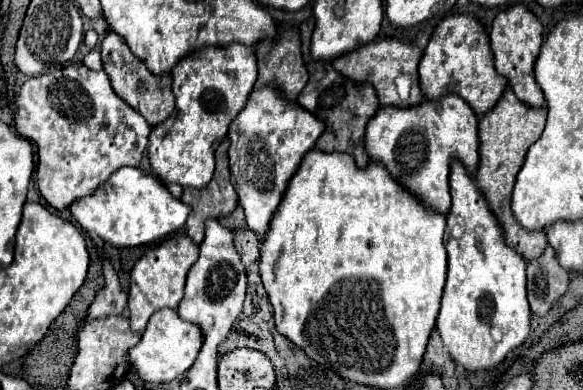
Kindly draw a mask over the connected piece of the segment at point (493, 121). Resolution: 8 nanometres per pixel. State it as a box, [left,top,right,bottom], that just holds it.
[476,88,546,260]

